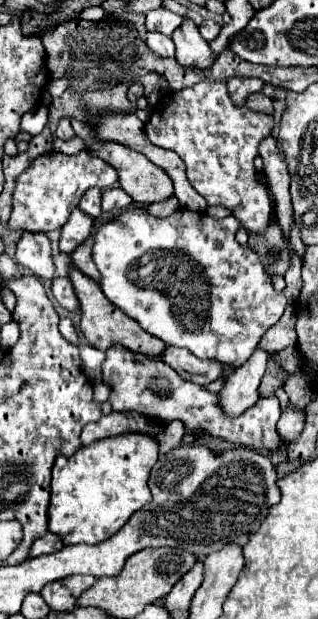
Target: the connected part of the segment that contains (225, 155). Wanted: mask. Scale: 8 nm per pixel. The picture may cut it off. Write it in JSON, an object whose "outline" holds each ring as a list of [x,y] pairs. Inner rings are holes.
{"outline":[[[203,80],[193,88],[169,92],[155,104],[145,132],[151,144],[175,150],[185,166],[191,186],[207,200],[231,210],[249,234],[263,234],[273,222],[273,200],[269,186],[263,184],[255,170],[255,156],[261,138],[273,130],[273,116],[259,114],[247,106],[235,106],[229,100],[223,82]]]}

